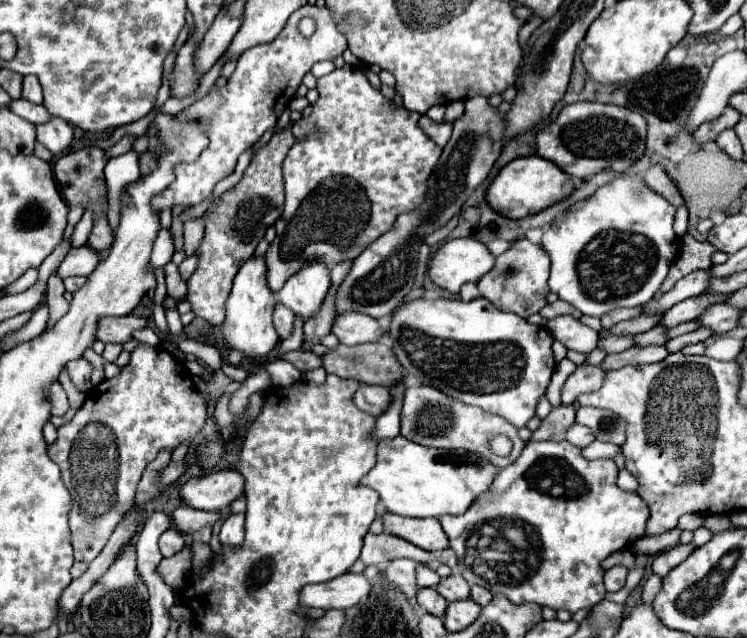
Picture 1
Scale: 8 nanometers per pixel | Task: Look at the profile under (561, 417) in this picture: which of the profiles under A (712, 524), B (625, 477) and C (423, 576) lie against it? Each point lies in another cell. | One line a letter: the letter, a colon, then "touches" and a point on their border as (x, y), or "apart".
A: apart
B: apart
C: apart

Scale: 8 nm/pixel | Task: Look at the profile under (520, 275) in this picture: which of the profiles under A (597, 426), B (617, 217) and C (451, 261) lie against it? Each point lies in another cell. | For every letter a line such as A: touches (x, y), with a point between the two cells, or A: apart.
A: apart
B: touches (550, 265)
C: touches (487, 271)

